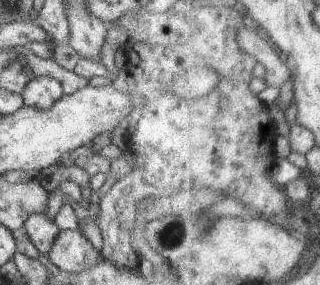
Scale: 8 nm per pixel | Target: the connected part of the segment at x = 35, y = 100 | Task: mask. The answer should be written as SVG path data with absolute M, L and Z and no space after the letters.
M40 76L28 81L21 92L21 97L27 107L39 111L48 110L64 94L58 78Z

